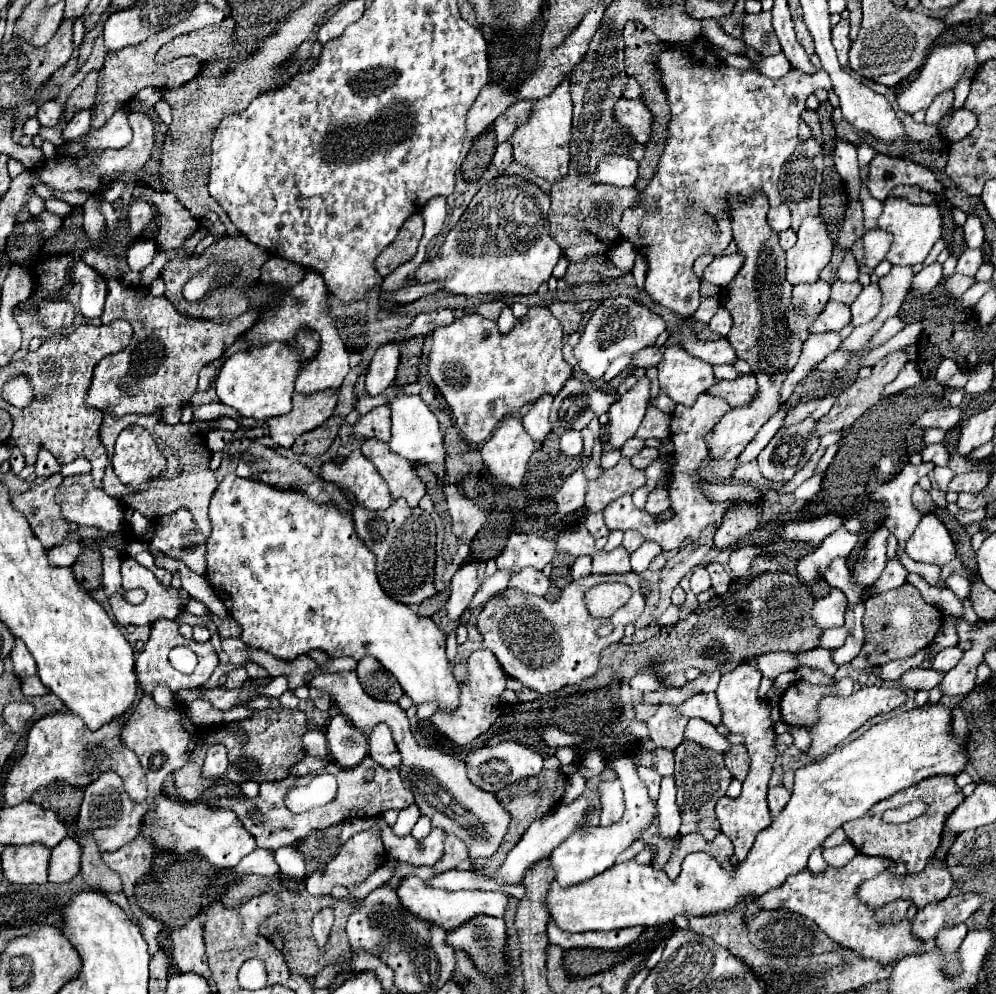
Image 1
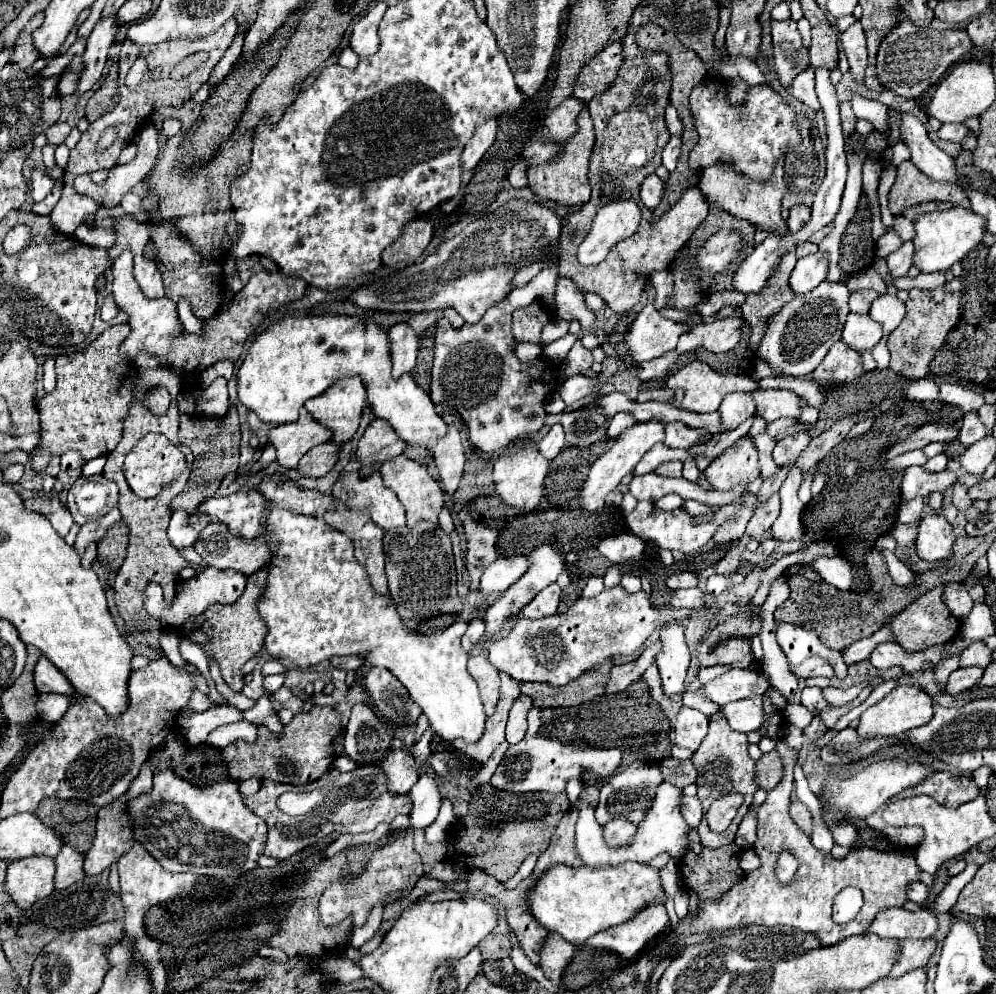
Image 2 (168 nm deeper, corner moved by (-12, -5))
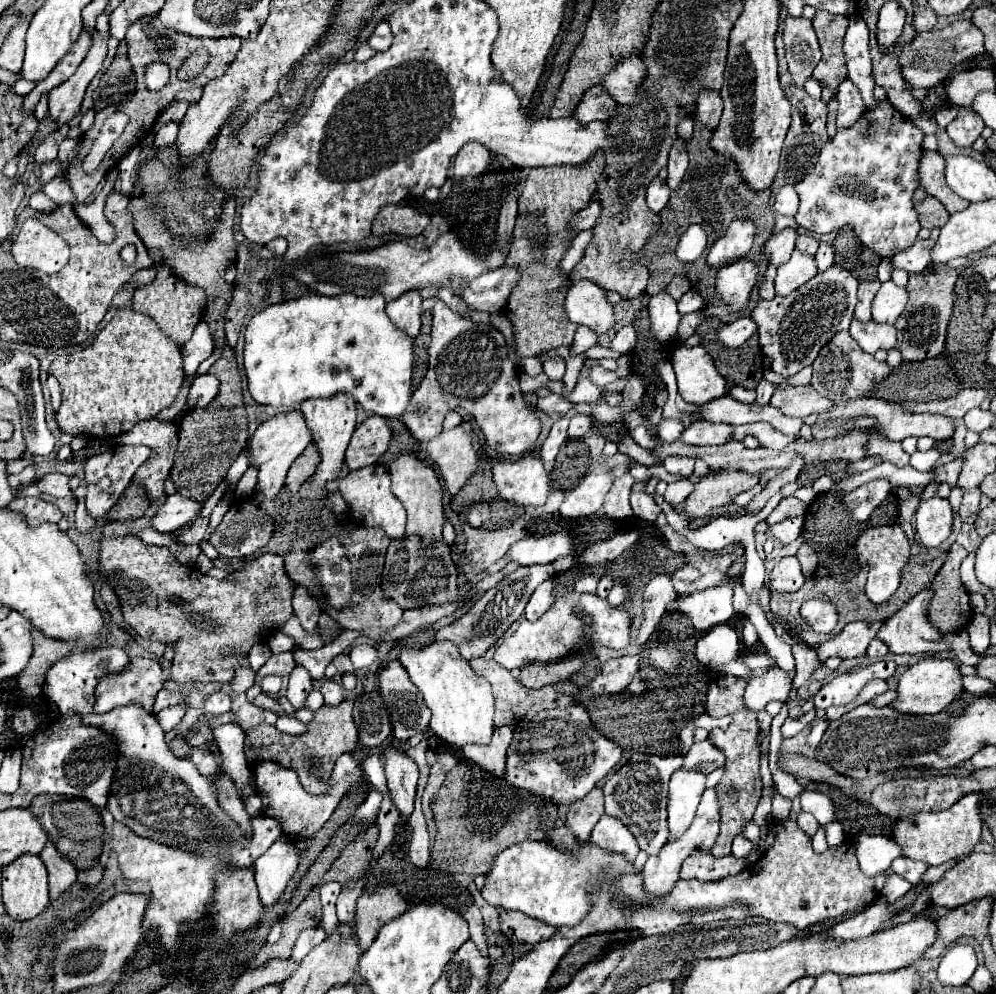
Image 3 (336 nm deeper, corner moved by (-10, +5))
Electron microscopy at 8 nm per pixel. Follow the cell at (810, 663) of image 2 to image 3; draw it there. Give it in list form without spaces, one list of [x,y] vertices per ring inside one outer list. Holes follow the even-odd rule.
[[[848,623],[838,635],[824,641],[816,647],[818,659],[826,661],[828,657],[850,659],[866,653],[866,647],[874,639],[882,623]]]

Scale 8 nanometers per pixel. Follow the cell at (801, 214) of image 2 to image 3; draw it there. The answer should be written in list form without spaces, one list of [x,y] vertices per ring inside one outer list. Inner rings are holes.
[[[880,101],[872,111],[866,111],[866,115],[854,127],[838,129],[838,133],[822,147],[814,171],[794,185],[796,193],[800,195],[800,209],[794,217],[796,223],[818,235],[830,233],[844,225],[854,225],[860,241],[882,257],[888,257],[892,251],[910,247],[920,231],[918,215],[912,207],[912,195],[918,187],[922,137],[924,133],[916,129],[908,117],[896,111],[890,101]]]

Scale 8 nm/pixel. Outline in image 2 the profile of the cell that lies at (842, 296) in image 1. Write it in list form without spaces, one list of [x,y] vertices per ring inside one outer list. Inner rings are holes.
[[[856,291],[850,295],[850,311],[852,313],[860,313],[860,315],[868,315],[872,301],[878,297],[876,291]]]

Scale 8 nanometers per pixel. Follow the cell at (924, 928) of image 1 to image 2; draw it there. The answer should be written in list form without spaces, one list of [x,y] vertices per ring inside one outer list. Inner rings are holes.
[[[892,907],[878,913],[866,933],[894,939],[924,939],[936,935],[936,925],[936,915],[928,909],[918,909],[912,913],[906,909]]]

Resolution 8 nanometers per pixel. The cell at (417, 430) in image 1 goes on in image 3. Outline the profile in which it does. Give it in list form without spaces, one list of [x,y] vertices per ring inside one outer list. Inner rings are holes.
[[[306,295],[268,305],[246,327],[244,369],[256,403],[292,407],[310,397],[350,393],[370,413],[402,419],[412,397],[412,341],[388,319],[382,295]]]

